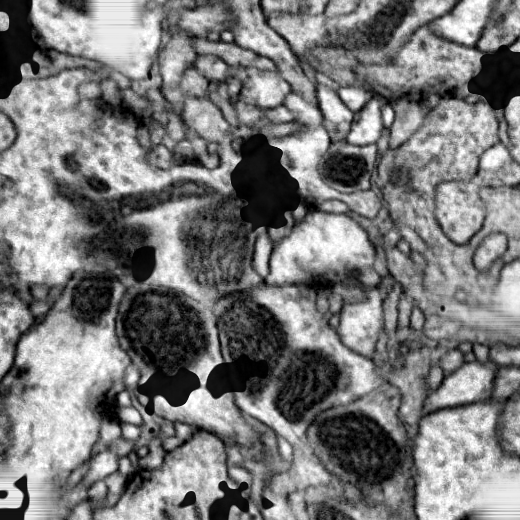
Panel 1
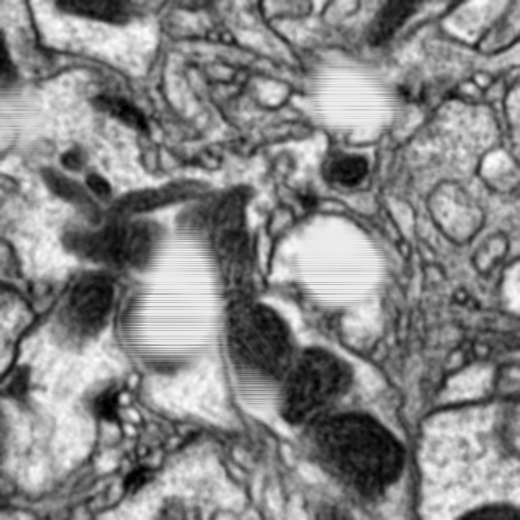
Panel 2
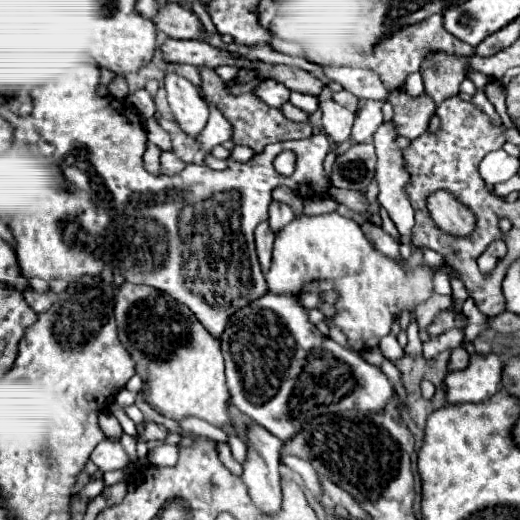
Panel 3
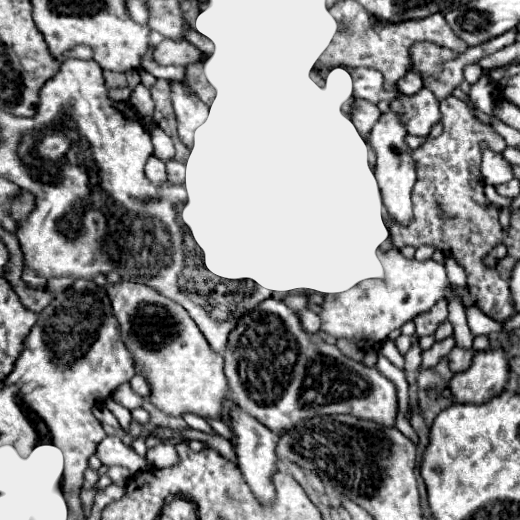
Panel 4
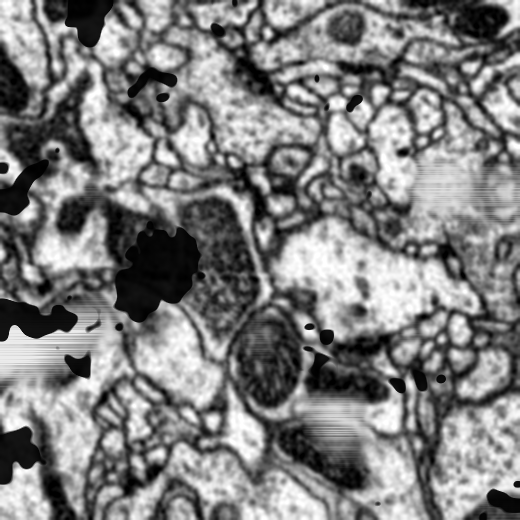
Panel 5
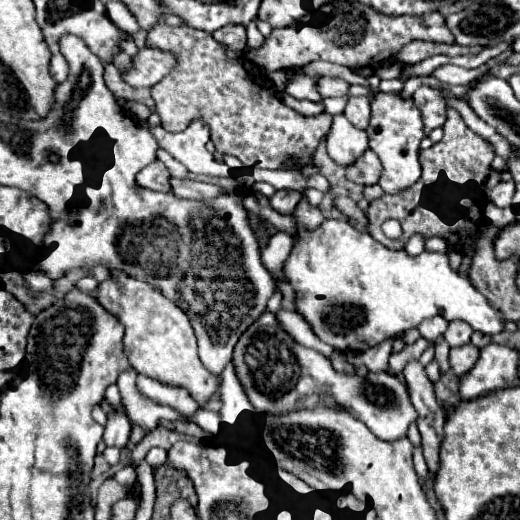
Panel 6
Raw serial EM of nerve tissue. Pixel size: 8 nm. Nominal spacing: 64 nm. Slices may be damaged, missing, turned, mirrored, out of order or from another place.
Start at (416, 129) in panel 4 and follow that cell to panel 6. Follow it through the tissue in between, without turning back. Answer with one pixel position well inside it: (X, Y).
(431, 103)

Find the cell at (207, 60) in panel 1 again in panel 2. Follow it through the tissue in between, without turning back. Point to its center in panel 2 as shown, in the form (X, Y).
(224, 73)

